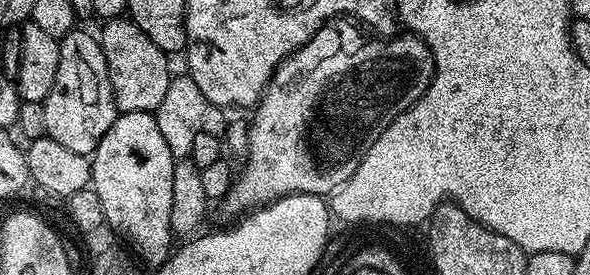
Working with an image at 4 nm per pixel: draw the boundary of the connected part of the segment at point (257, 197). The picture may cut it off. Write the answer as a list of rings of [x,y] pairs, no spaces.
[[[333,17],[296,53],[290,53],[276,67],[252,112],[255,114],[247,129],[247,162],[240,173],[238,170],[231,189],[221,199],[221,205],[231,219],[294,193],[334,193],[347,182],[349,175],[357,171],[365,151],[373,147],[377,135],[381,135],[399,113],[425,95],[435,74],[435,60],[430,47],[414,35],[371,39],[375,41],[367,41],[366,36],[368,34],[354,20]]]

